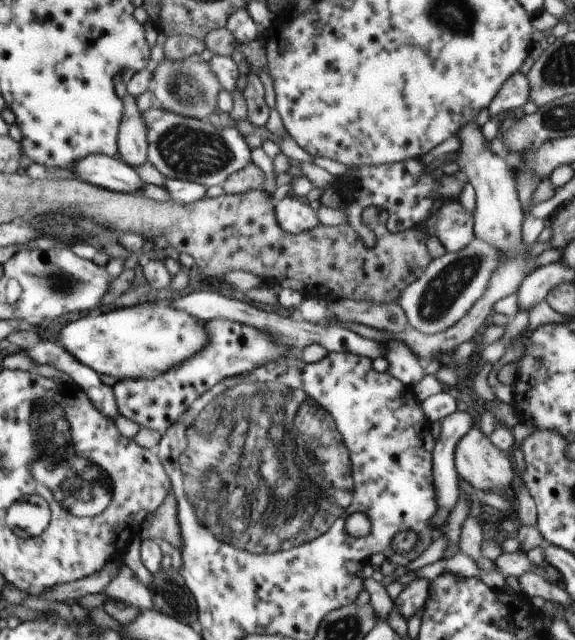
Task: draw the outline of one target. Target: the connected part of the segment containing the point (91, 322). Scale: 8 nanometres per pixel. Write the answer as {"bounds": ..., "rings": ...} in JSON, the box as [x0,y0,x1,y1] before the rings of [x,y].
{"bounds":[56,301,210,381],"rings":[[[167,301],[145,302],[110,310],[101,309],[98,313],[103,315],[82,316],[68,323],[59,331],[56,341],[77,361],[93,367],[99,373],[116,377],[119,381],[153,379],[157,375],[165,374],[171,367],[185,363],[187,359],[191,359],[191,355],[197,355],[199,351],[205,350],[210,342],[210,333],[207,333],[206,325],[201,320],[195,319],[193,315],[187,315],[185,311],[177,311]]]}

